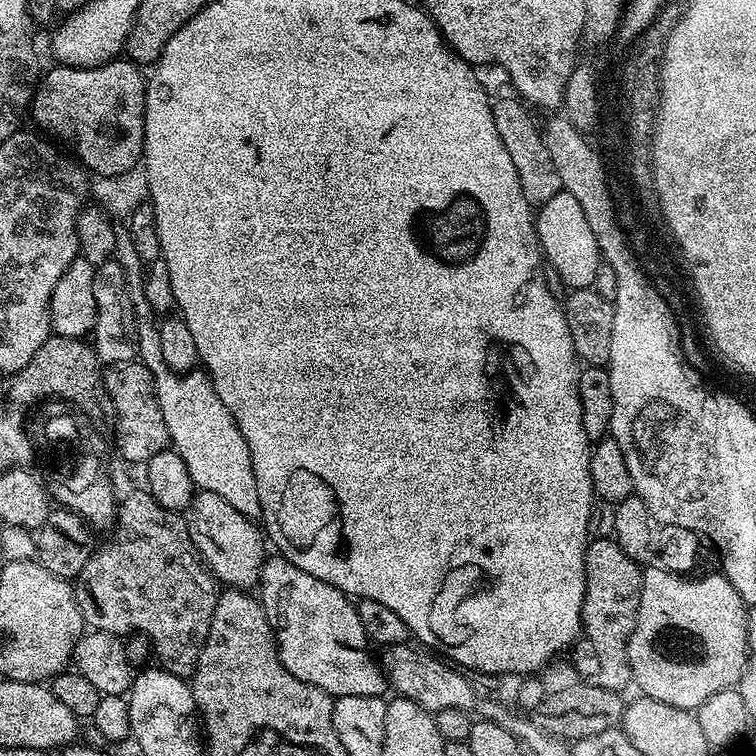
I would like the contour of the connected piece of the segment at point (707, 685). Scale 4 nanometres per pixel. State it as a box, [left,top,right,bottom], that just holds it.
[628,567,750,710]

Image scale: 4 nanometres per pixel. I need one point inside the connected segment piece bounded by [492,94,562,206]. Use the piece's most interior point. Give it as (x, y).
(538, 177)

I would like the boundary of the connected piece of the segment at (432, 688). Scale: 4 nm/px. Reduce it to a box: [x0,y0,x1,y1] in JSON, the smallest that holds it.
[386,646,540,745]

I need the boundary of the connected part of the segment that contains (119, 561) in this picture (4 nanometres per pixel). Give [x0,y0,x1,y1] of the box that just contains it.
[74,490,218,677]

